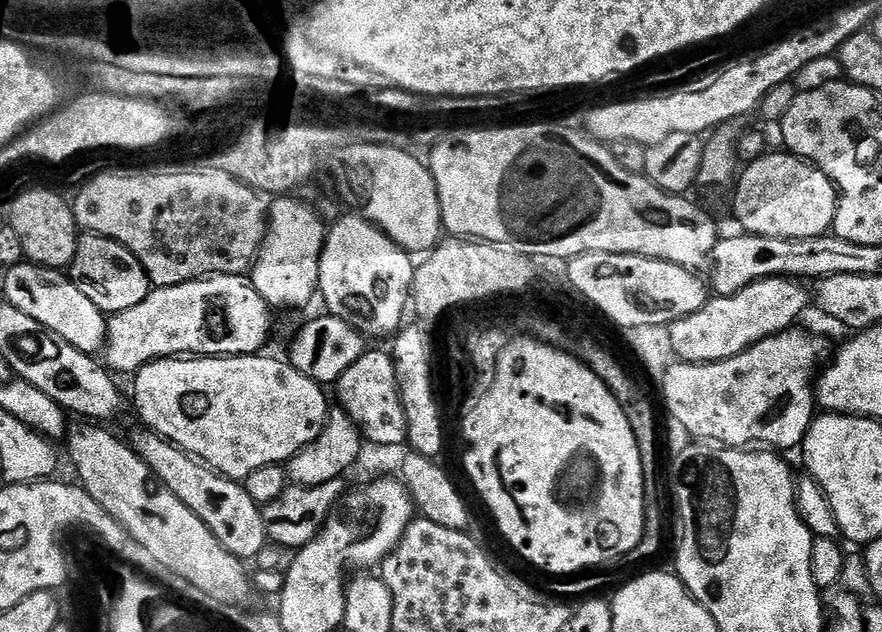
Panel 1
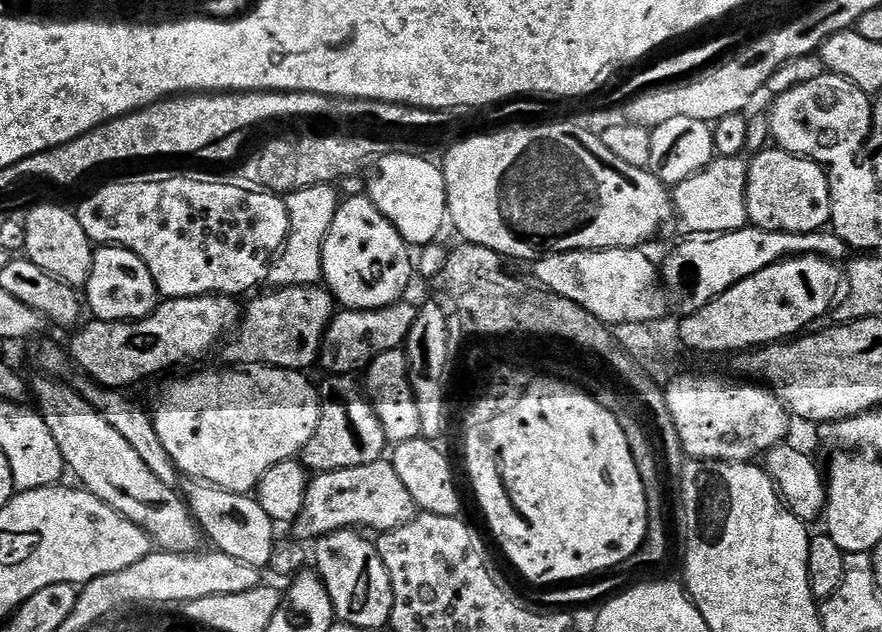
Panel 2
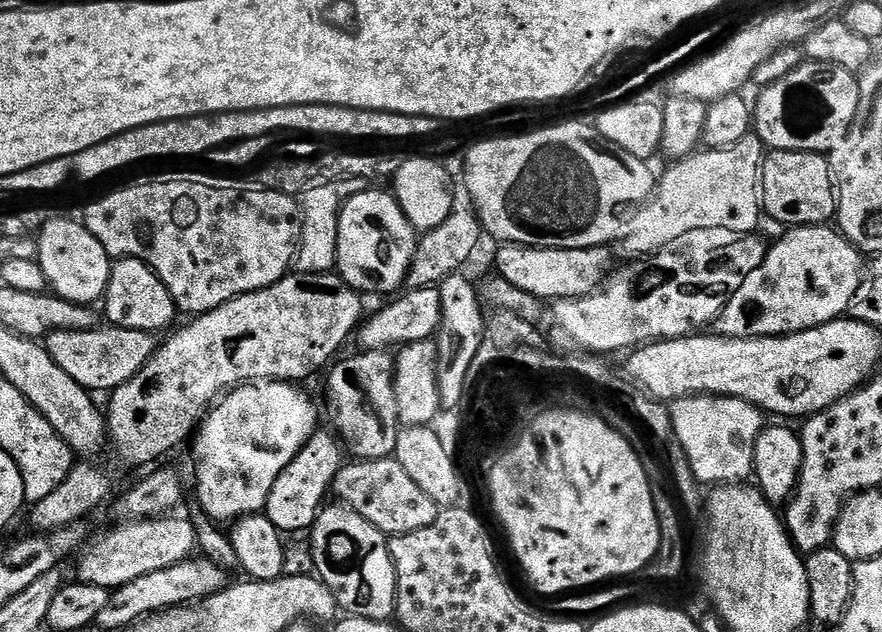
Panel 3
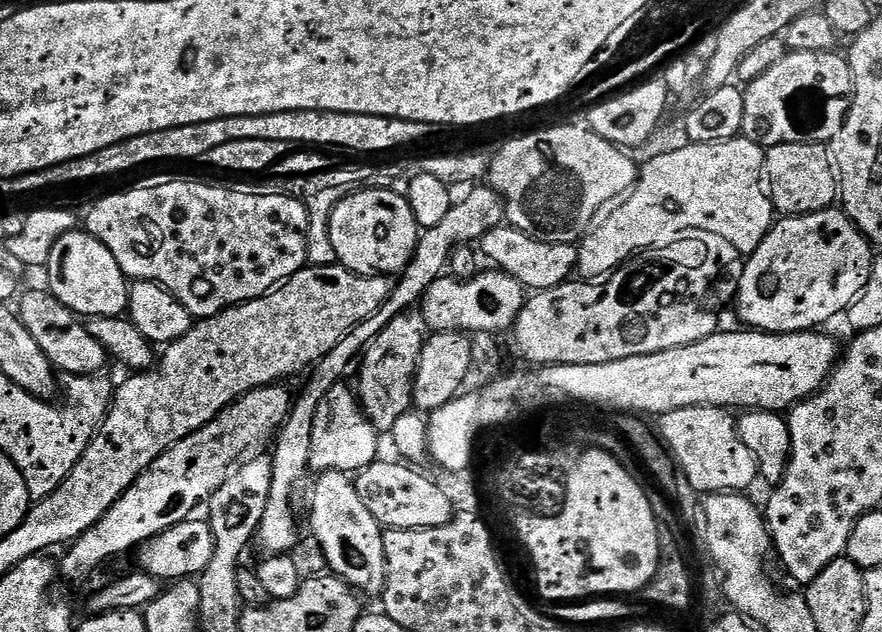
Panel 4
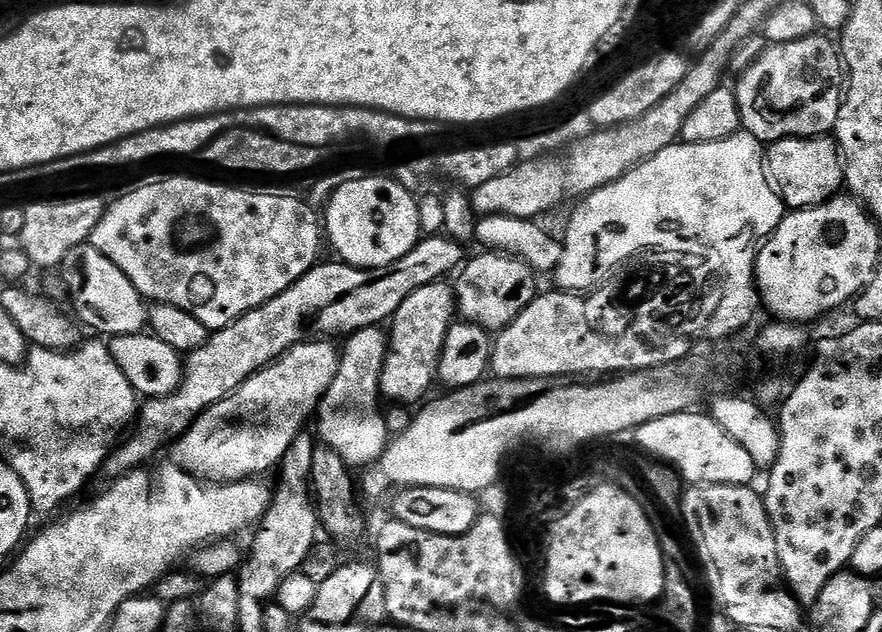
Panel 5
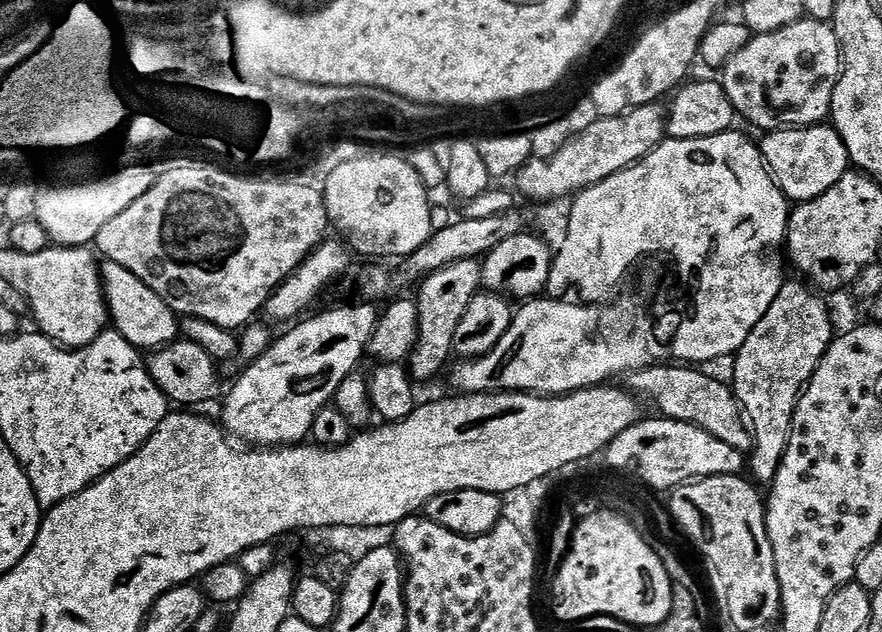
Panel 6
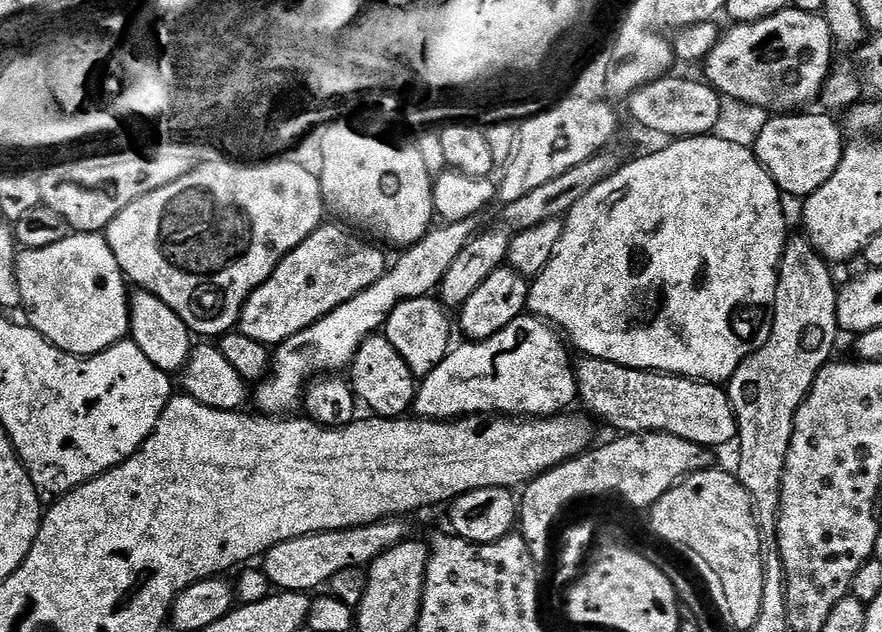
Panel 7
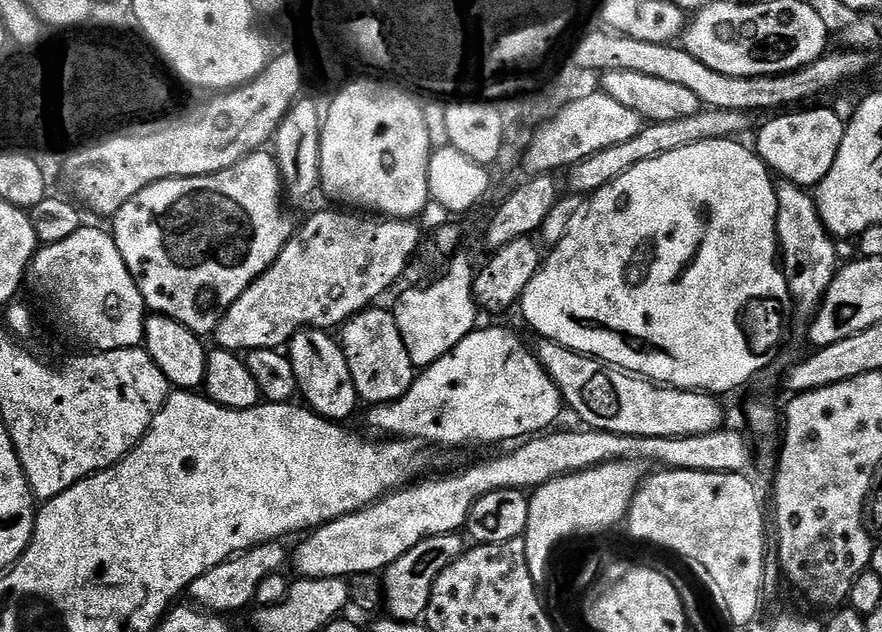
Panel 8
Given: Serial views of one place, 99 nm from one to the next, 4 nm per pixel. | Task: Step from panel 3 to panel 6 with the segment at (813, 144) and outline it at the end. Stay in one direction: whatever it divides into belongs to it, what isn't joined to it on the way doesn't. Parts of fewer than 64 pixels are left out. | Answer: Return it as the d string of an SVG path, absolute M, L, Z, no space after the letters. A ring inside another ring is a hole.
M805 18L790 26L782 26L782 30L753 35L751 42L726 62L722 83L737 113L743 119L745 116L754 127L764 128L765 133L775 132L777 128L808 128L829 119L841 67L840 43L831 23Z

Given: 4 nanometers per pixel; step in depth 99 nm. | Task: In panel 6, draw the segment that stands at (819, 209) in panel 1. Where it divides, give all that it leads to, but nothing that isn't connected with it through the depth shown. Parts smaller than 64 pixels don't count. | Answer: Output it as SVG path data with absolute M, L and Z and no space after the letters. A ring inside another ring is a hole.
M827 123L811 124L808 128L777 128L763 138L765 140L761 139L758 144L760 153L789 201L803 202L826 194L826 190L850 170L846 146L836 129Z

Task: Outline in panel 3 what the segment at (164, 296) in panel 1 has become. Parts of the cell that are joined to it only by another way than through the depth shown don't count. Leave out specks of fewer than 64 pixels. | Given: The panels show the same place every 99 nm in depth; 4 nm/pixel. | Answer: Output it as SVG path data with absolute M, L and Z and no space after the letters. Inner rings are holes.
M97 326L77 332L49 332L46 347L50 358L78 382L78 386L93 394L111 394L118 386L130 382L156 352L158 340L153 333L126 330L111 326ZM104 327L104 328L103 328Z

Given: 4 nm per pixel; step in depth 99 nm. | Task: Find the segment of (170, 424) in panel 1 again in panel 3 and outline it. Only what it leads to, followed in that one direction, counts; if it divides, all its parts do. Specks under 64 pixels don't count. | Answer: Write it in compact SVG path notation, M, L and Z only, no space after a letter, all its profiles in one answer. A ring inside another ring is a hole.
M253 380L251 384L231 389L200 420L191 441L192 460L196 463L194 496L211 520L235 522L241 516L263 513L270 490L274 490L274 482L278 482L278 474L290 466L302 446L318 431L316 406L300 388L303 387L287 380Z

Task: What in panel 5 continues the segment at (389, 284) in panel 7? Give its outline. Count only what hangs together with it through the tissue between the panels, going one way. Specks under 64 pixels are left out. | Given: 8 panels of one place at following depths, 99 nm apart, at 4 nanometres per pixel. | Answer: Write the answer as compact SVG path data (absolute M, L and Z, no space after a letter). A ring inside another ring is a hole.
M308 338L284 352L277 360L258 370L242 386L238 386L229 396L214 402L201 416L171 445L175 463L184 471L197 478L211 478L216 482L230 482L257 477L260 472L268 472L277 467L294 438L304 431L304 423L315 417L320 399L330 388L334 374L340 365L341 349L331 344L328 338Z

